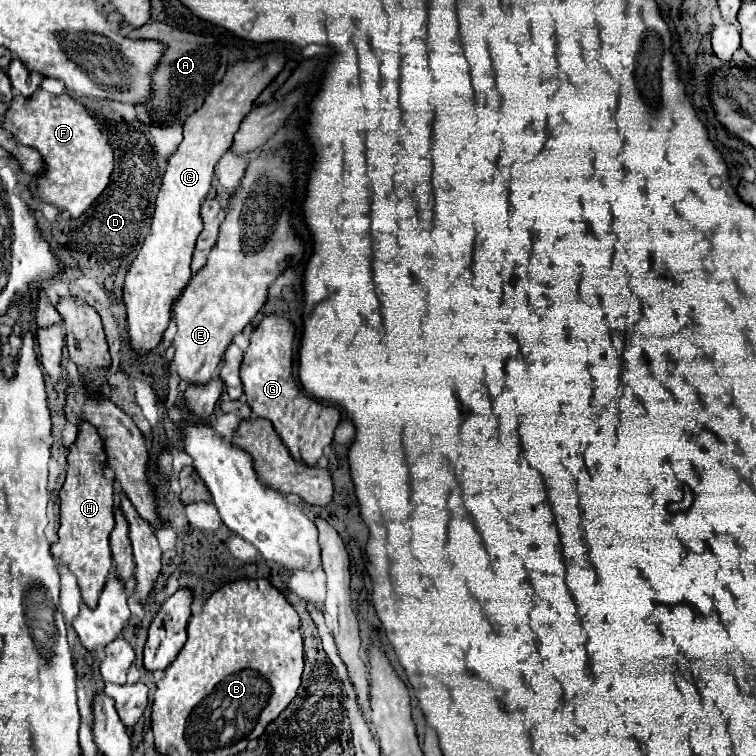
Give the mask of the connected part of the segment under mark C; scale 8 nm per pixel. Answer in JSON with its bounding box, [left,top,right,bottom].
[124,54,282,356]

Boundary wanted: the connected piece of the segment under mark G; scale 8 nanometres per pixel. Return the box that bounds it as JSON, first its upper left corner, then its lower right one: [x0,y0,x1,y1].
[240,318,340,466]

